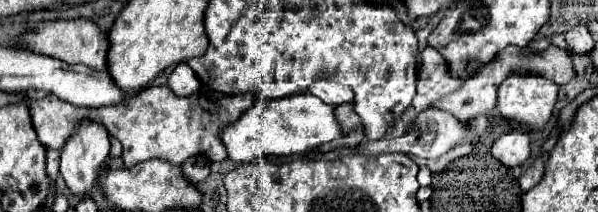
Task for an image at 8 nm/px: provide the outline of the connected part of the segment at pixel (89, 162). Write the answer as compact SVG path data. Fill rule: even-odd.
M86 121L86 125L78 127L78 133L66 141L60 163L60 175L64 177L70 193L86 195L90 191L108 153L110 135L102 125L90 125L90 121Z

